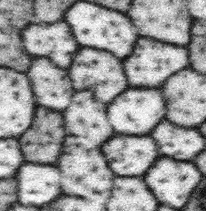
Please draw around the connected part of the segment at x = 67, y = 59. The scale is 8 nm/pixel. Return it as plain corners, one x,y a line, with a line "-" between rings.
66,22
30,24
24,30
22,42
28,54
50,58
58,68
68,68
80,48

